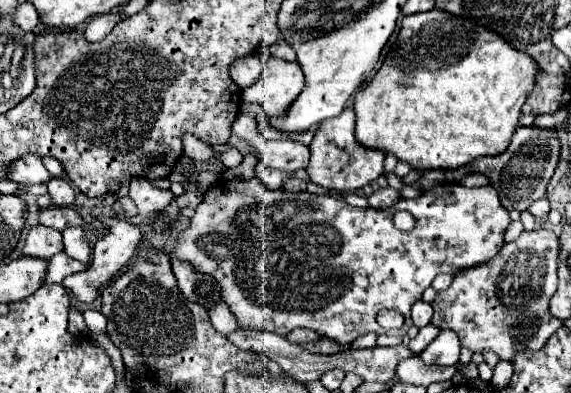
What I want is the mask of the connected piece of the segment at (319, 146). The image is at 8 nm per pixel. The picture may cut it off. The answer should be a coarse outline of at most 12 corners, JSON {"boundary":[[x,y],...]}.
{"boundary":[[355,113],[321,121],[309,181],[353,193],[383,173],[385,153],[355,139]]}

